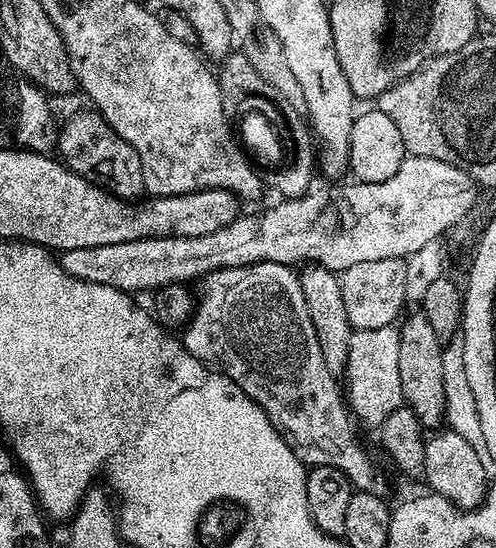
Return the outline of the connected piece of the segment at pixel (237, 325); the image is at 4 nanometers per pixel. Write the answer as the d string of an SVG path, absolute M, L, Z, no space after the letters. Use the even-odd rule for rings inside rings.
M257 262L251 266L213 270L205 275L205 282L206 291L199 298L197 295L190 321L184 326L186 335L180 338L186 350L204 363L216 363L217 369L233 380L251 400L260 404L262 411L307 467L335 466L348 476L355 491L366 490L369 494L386 498L386 478L366 455L354 431L356 422L348 409L343 387L339 379L328 372L328 364L324 364L324 352L320 352L320 340L316 340L316 328L312 328L308 300L304 300L298 274L279 262Z

